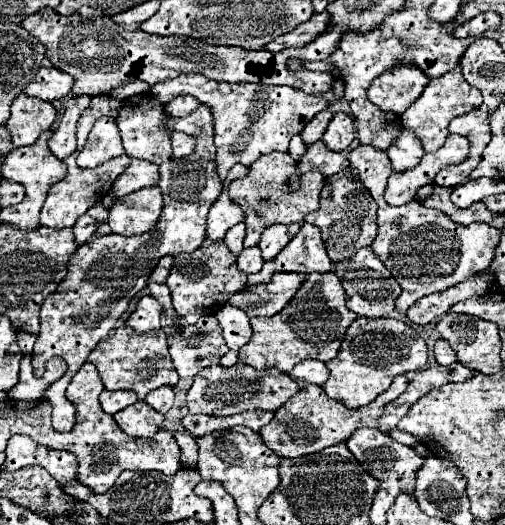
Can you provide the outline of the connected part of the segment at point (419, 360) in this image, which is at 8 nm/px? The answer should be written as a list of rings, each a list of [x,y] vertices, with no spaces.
[[[356,318],[346,330],[338,356],[326,362],[330,378],[322,388],[330,398],[344,402],[348,408],[366,406],[382,394],[398,374],[422,370],[426,360],[426,342],[410,324],[392,318]]]

